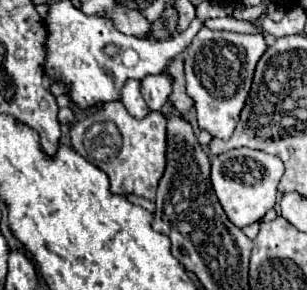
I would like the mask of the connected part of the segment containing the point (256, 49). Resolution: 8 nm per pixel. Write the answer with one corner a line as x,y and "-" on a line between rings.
205,26
197,32
185,50
185,90
195,102
201,130
207,130
213,138
231,138
245,100
249,98
255,66
265,50
267,42
263,34
237,34
227,30
209,30

